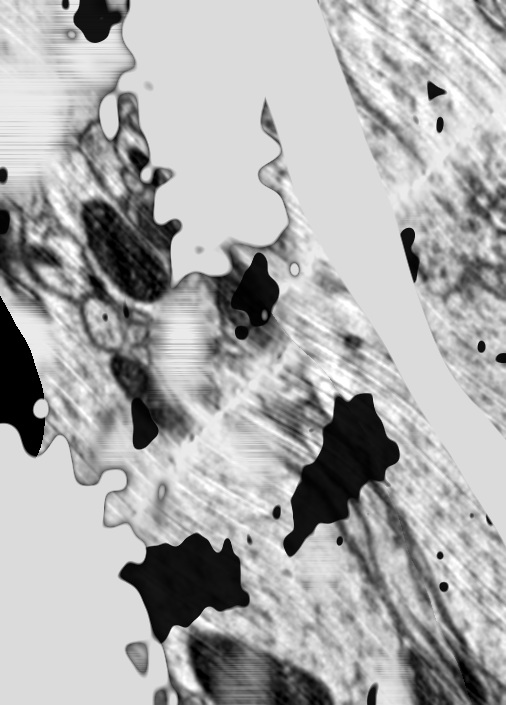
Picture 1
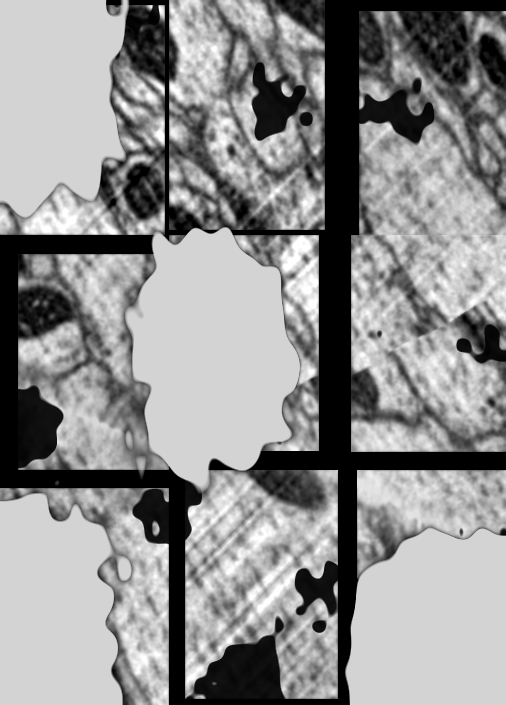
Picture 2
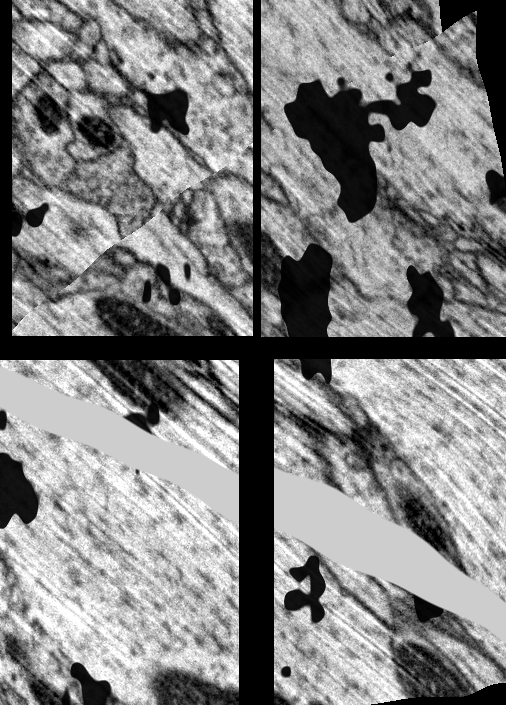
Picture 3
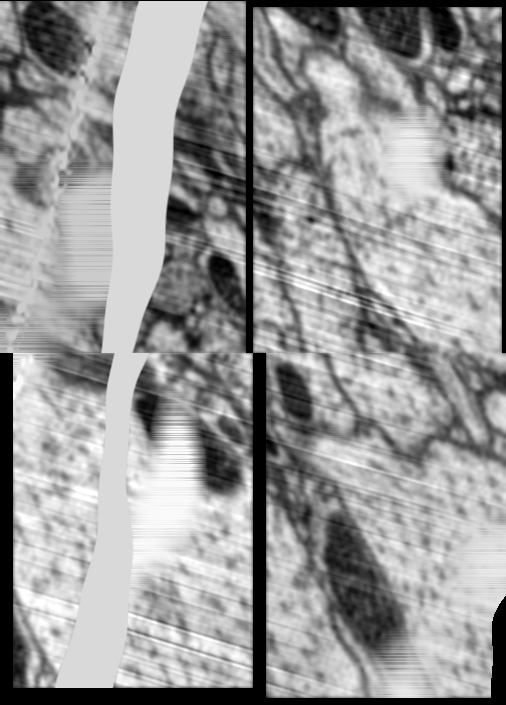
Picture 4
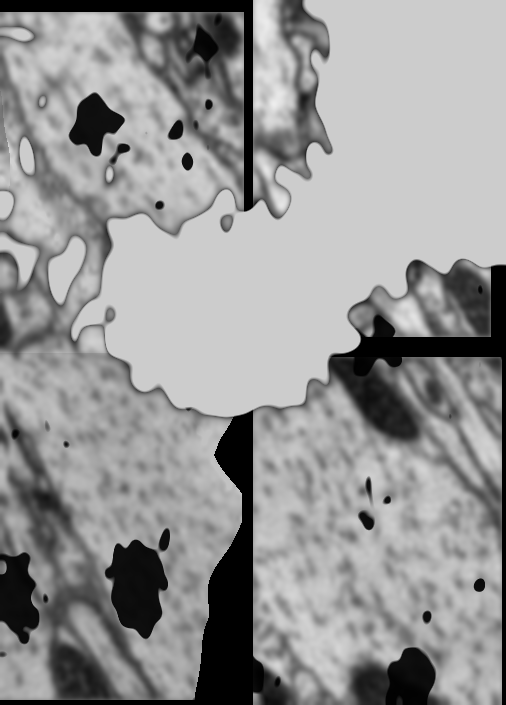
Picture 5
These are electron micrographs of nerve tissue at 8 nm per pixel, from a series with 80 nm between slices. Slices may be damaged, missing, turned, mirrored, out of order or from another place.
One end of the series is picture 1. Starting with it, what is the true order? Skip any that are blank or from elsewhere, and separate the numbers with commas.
1, 5, 3, 2, 4

